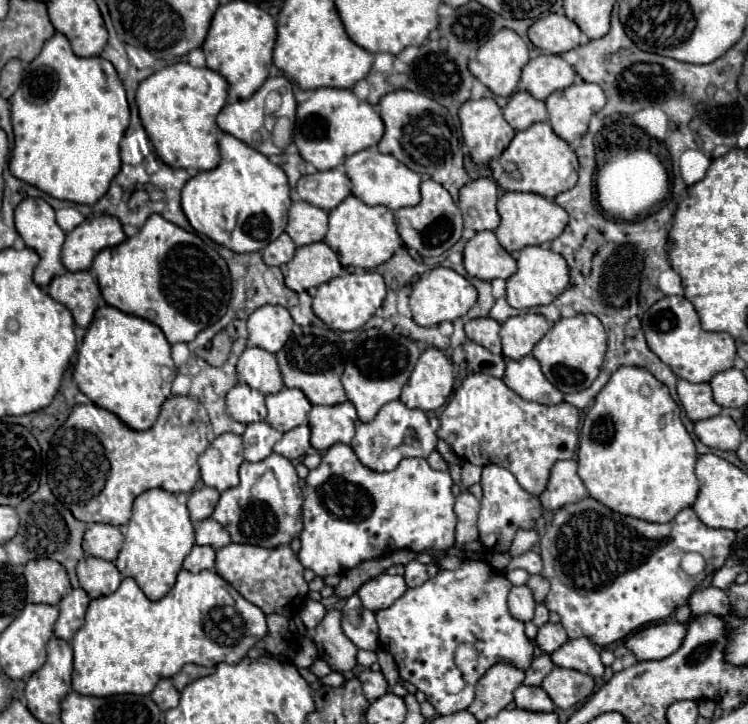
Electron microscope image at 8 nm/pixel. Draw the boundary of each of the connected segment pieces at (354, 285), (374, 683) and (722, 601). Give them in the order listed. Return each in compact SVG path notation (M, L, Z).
M358 269L354 273L346 273L342 277L334 277L332 281L318 287L318 293L314 297L312 309L314 313L336 331L354 331L366 325L366 321L374 315L374 311L382 305L386 297L386 285L384 277L376 271Z
M366 669L358 675L358 679L362 681L362 689L364 689L364 695L368 701L374 701L388 691L388 683L382 673L374 673L374 671Z
M706 587L706 589L694 591L688 605L694 615L704 615L704 613L726 615L726 613L730 613L730 601L728 601L726 591L716 589L716 587Z

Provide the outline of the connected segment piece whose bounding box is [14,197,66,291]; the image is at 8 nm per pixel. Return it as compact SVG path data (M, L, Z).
M26 197L18 207L16 207L16 231L20 233L20 237L24 239L26 247L34 249L38 255L40 255L40 263L36 265L34 269L34 281L36 285L46 291L50 281L58 275L64 275L66 269L60 261L60 251L62 251L62 245L64 245L64 231L58 227L56 223L56 217L54 217L54 209L44 201L44 199L34 199L34 197Z

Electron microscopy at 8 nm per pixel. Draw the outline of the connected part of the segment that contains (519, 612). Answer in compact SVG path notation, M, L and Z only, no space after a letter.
M522 585L522 587L512 587L510 595L508 595L508 609L512 613L512 617L516 617L518 621L530 621L534 617L534 597L532 591Z

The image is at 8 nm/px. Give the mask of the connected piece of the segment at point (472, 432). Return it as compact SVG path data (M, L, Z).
M472 373L460 383L460 387L454 391L448 405L440 413L440 429L436 433L442 441L450 445L456 457L480 467L490 463L500 465L516 477L522 489L526 489L532 495L540 495L548 485L552 465L558 459L574 457L578 447L578 421L578 409L570 403L562 401L558 405L542 405L536 401L526 401L510 387L506 387L502 379L486 373Z

